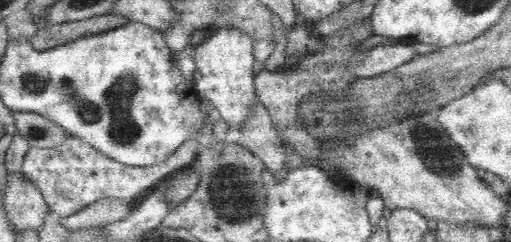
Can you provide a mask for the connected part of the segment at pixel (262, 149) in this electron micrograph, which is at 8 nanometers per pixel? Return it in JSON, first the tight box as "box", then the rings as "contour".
{"box":[237,100,288,181],"contour":[[[256,100],[251,112],[239,129],[237,143],[259,157],[269,173],[276,174],[276,181],[282,181],[288,173],[285,165],[284,144],[278,137],[272,118],[260,100]]]}

